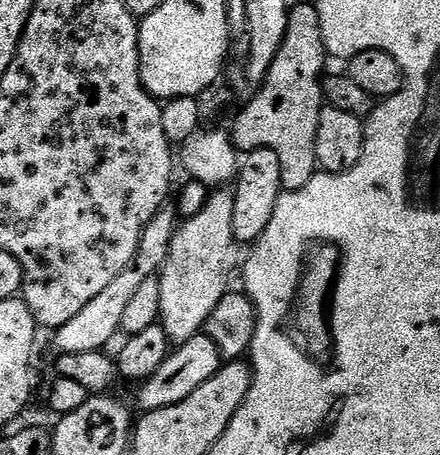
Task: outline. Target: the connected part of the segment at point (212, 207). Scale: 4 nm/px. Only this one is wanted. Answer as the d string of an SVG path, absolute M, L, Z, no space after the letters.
M216 190L209 195L206 206L198 214L187 217L177 227L170 254L158 273L160 281L160 327L166 330L173 345L183 346L187 340L205 331L214 306L233 287L232 275L237 275L242 252L234 238L234 195L228 190Z

